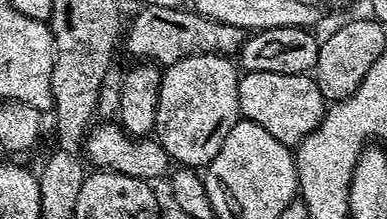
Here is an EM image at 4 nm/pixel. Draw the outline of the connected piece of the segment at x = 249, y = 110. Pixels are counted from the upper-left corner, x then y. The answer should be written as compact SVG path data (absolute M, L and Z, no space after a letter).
M272 71L243 72L238 78L238 111L245 120L260 123L280 143L297 147L322 122L328 102L313 76L280 75Z

